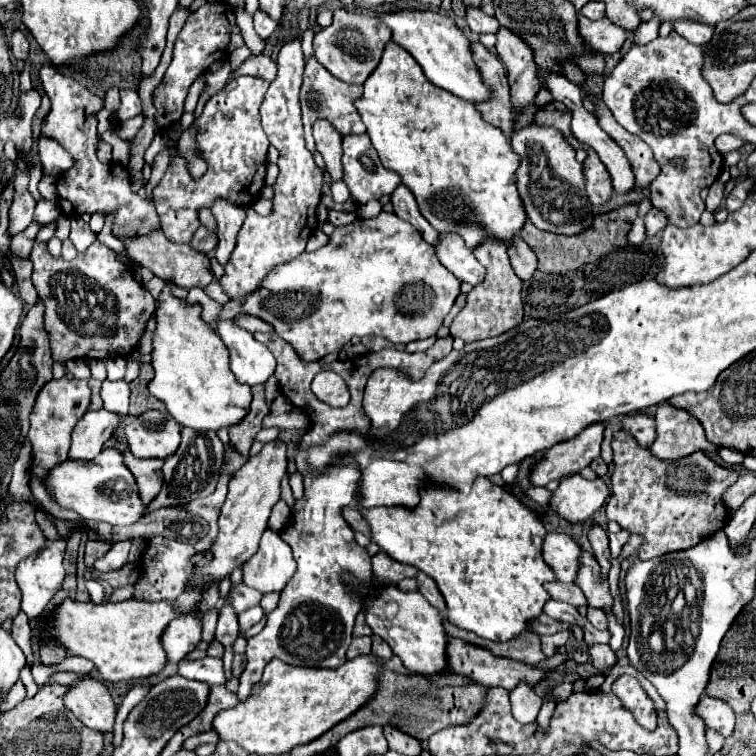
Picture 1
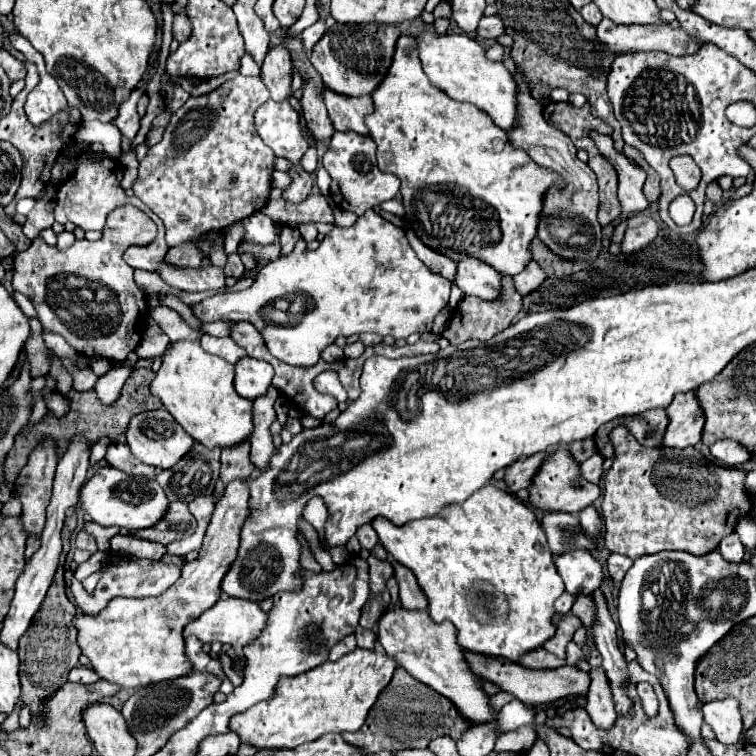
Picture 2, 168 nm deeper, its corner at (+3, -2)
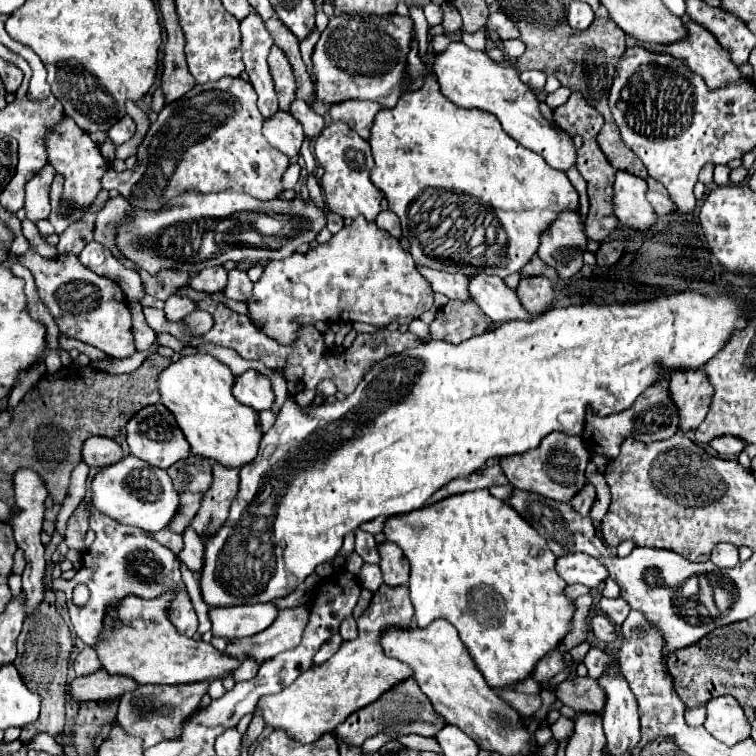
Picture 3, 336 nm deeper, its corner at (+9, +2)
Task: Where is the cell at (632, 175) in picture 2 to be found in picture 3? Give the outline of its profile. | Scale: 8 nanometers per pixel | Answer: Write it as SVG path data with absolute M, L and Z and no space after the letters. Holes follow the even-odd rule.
M616 172L614 182L614 214L616 218L634 230L652 228L656 214L646 200L646 180L628 172Z

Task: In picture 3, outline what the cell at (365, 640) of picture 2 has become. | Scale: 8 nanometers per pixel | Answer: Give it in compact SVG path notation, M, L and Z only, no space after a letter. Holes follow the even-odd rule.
M350 616L350 618L346 618L344 622L342 622L342 626L340 626L340 636L344 638L344 640L354 640L356 636L358 636L358 630L356 630L356 620Z

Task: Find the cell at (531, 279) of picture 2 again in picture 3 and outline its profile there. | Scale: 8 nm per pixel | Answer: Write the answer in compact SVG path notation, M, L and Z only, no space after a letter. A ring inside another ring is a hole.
M520 276L516 294L522 302L522 306L532 314L538 316L546 312L554 300L552 282L544 276Z

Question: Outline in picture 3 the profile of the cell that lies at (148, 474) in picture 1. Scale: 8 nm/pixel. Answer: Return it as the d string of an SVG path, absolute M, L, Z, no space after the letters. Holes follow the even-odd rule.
M92 436L88 438L88 442L84 442L84 454L82 460L88 466L108 466L114 462L120 462L124 458L124 450L122 446L106 436Z

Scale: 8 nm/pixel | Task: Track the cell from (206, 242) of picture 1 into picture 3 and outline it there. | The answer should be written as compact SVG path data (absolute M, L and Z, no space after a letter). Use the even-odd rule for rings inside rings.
M164 268L158 274L150 274L146 270L140 270L146 294L158 298L158 300L166 300L168 296L172 296L178 288L188 284L188 272L180 272L180 270L172 270L172 268Z

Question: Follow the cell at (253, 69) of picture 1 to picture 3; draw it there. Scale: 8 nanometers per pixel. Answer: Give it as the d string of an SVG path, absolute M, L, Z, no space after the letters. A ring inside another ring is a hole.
M272 46L270 48L268 66L270 66L270 74L272 74L272 80L274 80L276 94L278 94L280 110L288 110L290 102L294 100L296 82L294 82L292 66L288 66L288 60L284 58L284 52L278 46Z

